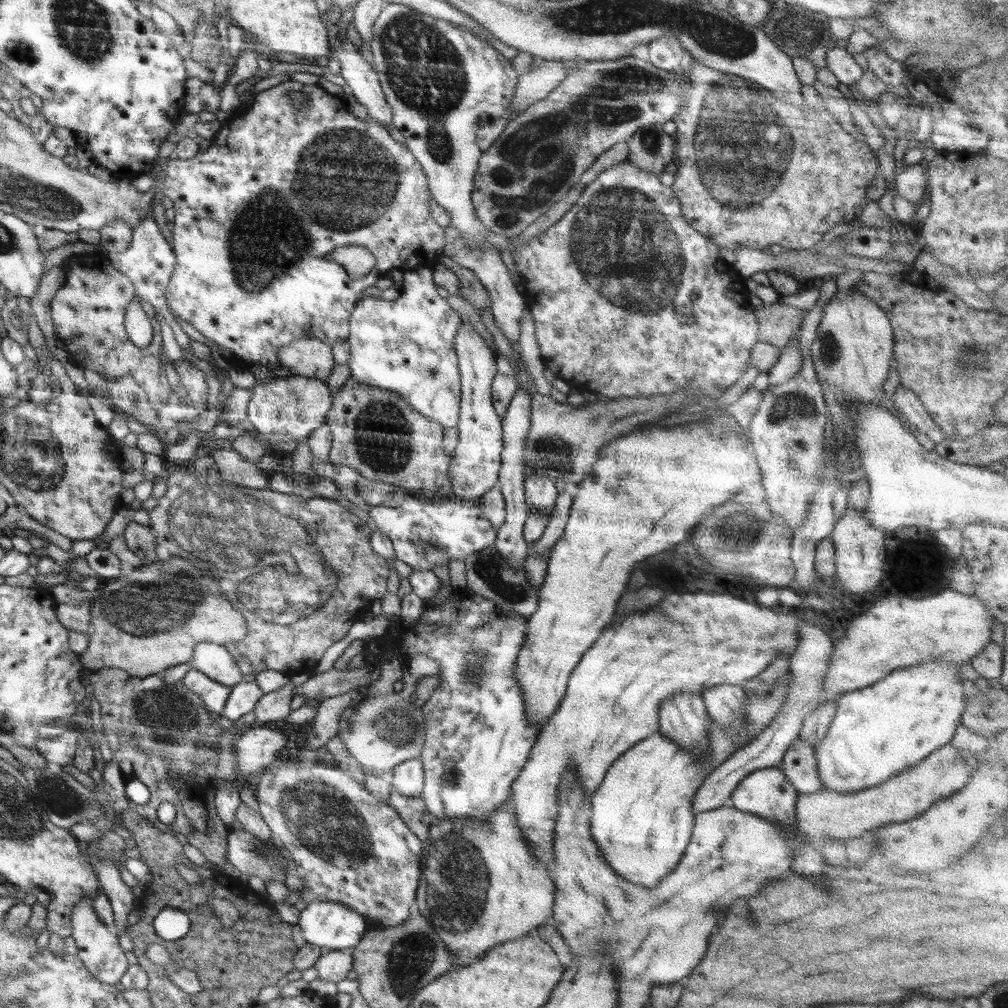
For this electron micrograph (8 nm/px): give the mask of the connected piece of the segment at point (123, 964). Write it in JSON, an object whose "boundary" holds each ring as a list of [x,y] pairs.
{"boundary":[[[83,898],[72,909],[71,923],[73,926],[72,938],[78,947],[78,956],[81,956],[85,967],[94,977],[106,984],[120,984],[123,974],[130,968],[130,951],[122,948],[120,936],[110,924],[105,924],[94,910],[92,898]]]}

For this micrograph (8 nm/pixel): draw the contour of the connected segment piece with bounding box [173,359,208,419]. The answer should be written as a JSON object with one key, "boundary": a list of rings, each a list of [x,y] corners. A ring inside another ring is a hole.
{"boundary":[[[180,359],[173,362],[174,370],[180,375],[181,384],[189,393],[192,399],[192,404],[200,413],[200,419],[204,419],[206,412],[208,412],[207,392],[208,385],[204,376],[204,372],[186,361]]]}

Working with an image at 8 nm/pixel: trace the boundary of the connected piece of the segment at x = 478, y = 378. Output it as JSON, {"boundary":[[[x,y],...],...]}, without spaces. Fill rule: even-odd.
{"boundary":[[[463,322],[454,337],[454,350],[461,382],[461,401],[459,422],[455,425],[459,432],[459,441],[451,455],[449,466],[450,484],[454,498],[478,502],[484,493],[498,485],[501,467],[502,417],[495,411],[491,397],[491,384],[497,375],[497,352],[486,345],[476,330]]]}

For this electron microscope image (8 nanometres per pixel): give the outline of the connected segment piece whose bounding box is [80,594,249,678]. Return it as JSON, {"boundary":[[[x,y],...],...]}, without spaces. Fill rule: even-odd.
{"boundary":[[[218,594],[202,596],[202,600],[196,604],[196,610],[190,620],[182,628],[160,632],[154,636],[130,636],[122,632],[120,628],[106,622],[100,612],[96,612],[96,604],[100,600],[92,602],[91,632],[86,636],[86,642],[82,656],[82,664],[91,673],[104,670],[104,668],[116,668],[130,673],[133,677],[146,677],[157,675],[172,666],[189,663],[192,660],[194,648],[198,643],[212,642],[226,646],[226,643],[240,642],[249,634],[245,617],[237,611],[230,602],[220,598]]]}

